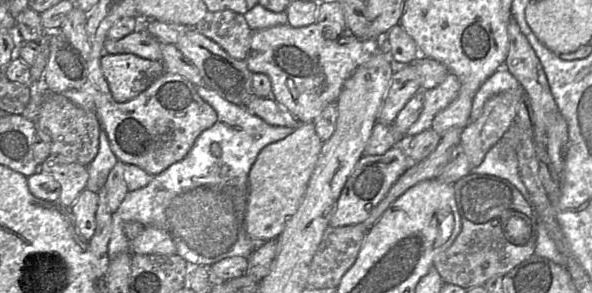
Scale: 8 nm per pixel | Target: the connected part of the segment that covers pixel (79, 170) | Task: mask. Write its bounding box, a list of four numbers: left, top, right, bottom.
[40,154,89,207]

